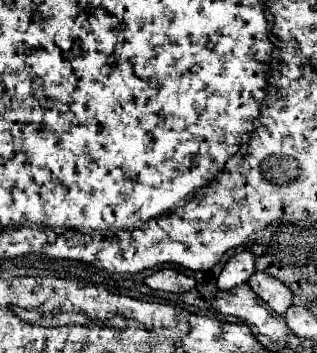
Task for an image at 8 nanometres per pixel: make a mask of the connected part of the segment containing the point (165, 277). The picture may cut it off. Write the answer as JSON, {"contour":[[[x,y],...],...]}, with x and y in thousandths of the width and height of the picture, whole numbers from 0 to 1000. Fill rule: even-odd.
{"contour":[[[502,765],[502,771],[476,776],[470,788],[457,788],[457,805],[476,822],[546,827],[546,833],[596,827],[596,822],[615,816],[615,793],[584,782],[577,771],[558,771],[558,765]]]}

